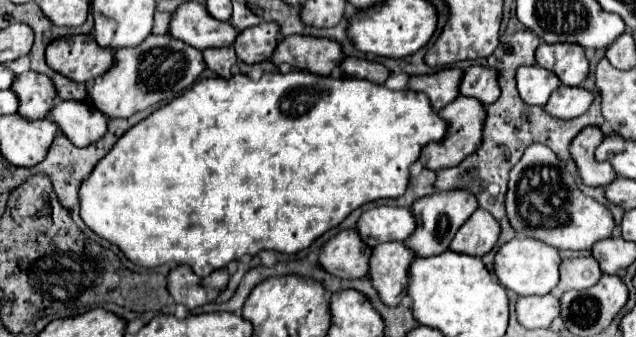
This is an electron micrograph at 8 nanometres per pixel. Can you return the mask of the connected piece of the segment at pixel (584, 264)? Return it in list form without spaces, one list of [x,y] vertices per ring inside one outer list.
[[[580,256],[572,260],[562,260],[560,264],[560,290],[586,290],[600,280],[600,266],[592,256]]]

